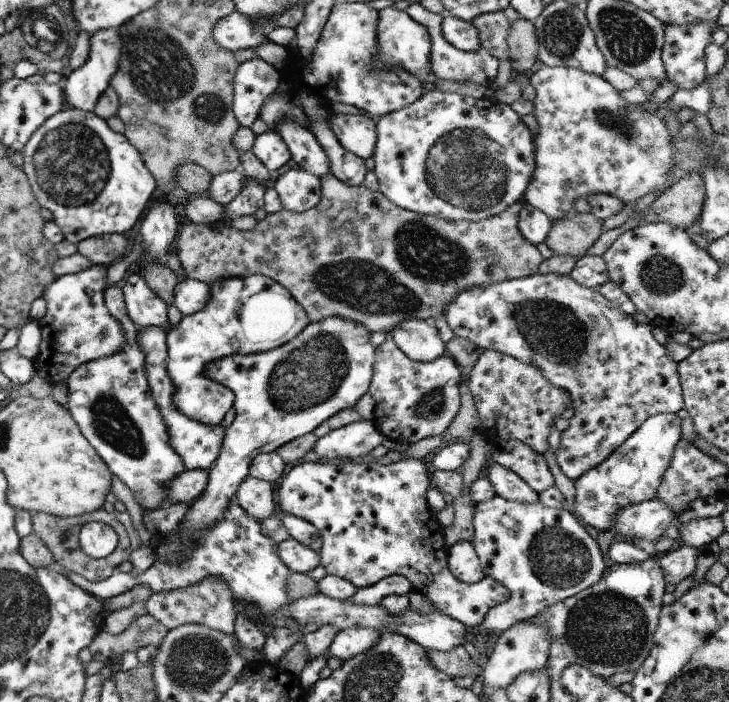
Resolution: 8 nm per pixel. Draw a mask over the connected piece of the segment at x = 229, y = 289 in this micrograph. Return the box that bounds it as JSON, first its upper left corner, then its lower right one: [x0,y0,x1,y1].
[166,274,310,426]

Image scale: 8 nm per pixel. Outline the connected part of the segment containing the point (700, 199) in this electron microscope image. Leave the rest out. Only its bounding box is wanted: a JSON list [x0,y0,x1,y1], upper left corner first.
[640,174,706,229]

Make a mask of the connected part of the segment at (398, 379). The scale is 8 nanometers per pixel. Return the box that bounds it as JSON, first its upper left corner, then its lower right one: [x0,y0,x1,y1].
[368,336,461,445]

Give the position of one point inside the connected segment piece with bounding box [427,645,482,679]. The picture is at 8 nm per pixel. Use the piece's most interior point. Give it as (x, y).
(457, 663)

